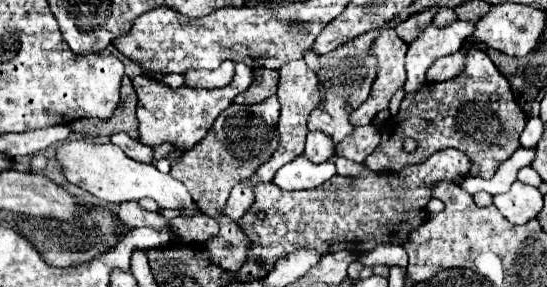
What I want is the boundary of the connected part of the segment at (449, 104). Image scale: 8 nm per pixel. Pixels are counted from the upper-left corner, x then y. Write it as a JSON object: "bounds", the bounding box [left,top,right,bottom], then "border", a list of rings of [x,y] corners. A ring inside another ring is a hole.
{"bounds":[365,48,527,178],"border":[[[473,48],[467,52],[467,64],[463,74],[447,82],[427,82],[421,90],[405,94],[399,114],[381,128],[379,148],[365,160],[365,166],[373,172],[399,172],[413,164],[423,164],[431,154],[455,148],[469,156],[471,168],[467,176],[491,178],[501,162],[505,162],[521,144],[519,136],[525,128],[527,116],[515,104],[507,78],[497,72],[495,64],[485,52]],[[497,92],[499,102],[489,102],[489,96]],[[413,138],[417,142],[415,152],[405,152],[403,140]]]}

